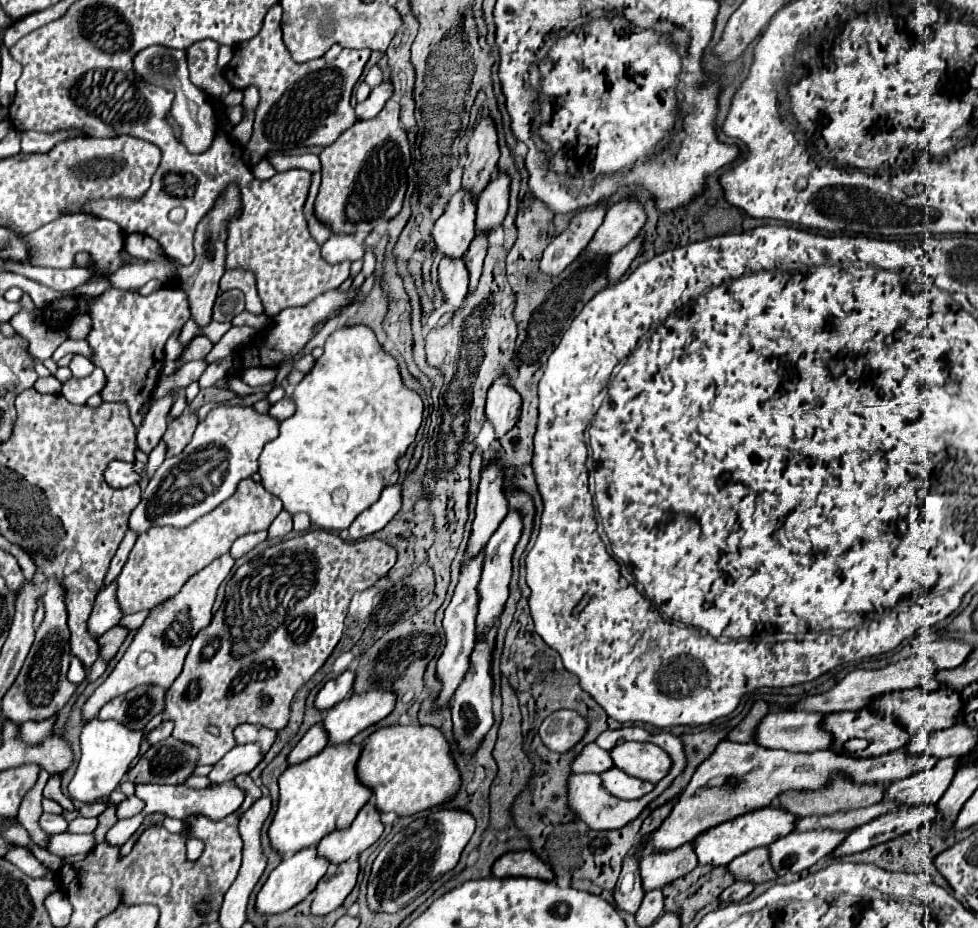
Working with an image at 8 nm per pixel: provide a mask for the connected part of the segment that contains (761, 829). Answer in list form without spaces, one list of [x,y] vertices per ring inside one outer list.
[[[766,806],[762,810],[748,812],[744,816],[738,816],[734,820],[730,820],[730,822],[724,822],[716,828],[710,828],[708,832],[704,832],[696,838],[694,850],[698,854],[698,862],[700,864],[712,864],[712,866],[726,866],[736,856],[740,856],[740,854],[744,854],[752,848],[758,848],[758,846],[768,846],[768,844],[776,842],[778,838],[794,832],[796,820],[798,820],[798,816],[788,812],[788,810]]]

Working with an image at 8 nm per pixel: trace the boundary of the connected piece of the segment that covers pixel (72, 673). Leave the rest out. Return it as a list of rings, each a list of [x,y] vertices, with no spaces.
[[[72,658],[72,662],[70,662],[70,670],[68,670],[68,680],[70,680],[72,684],[80,684],[80,682],[84,680],[84,676],[86,676],[84,666],[80,664],[80,660]]]

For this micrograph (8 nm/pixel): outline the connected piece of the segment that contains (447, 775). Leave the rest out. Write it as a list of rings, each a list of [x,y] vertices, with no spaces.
[[[388,726],[376,730],[358,760],[358,776],[376,798],[380,812],[396,812],[396,816],[414,816],[422,810],[450,802],[462,784],[460,770],[452,758],[452,750],[444,734],[434,726]]]

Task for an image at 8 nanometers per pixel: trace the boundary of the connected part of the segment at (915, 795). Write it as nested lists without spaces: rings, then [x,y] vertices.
[[[960,756],[942,758],[930,770],[918,772],[904,780],[896,780],[888,786],[884,800],[900,800],[904,806],[936,804],[940,796],[946,792],[948,784],[952,782],[958,764],[960,764]]]

